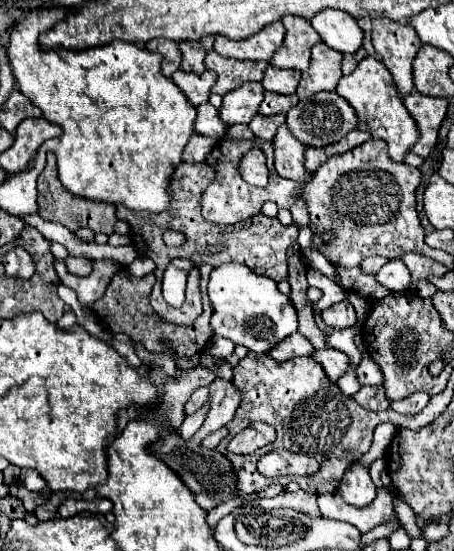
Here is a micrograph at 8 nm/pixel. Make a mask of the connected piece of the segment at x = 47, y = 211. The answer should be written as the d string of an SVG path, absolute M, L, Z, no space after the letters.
M47 152L47 164L45 170L39 174L37 178L37 192L39 192L39 216L45 220L53 220L53 222L61 222L63 226L67 226L71 232L77 232L79 228L87 226L93 232L105 232L105 234L113 234L113 226L117 222L115 216L115 206L107 204L107 202L93 202L93 200L83 200L81 196L75 196L71 192L67 192L67 188L63 188L63 184L57 178L57 160L53 152Z

